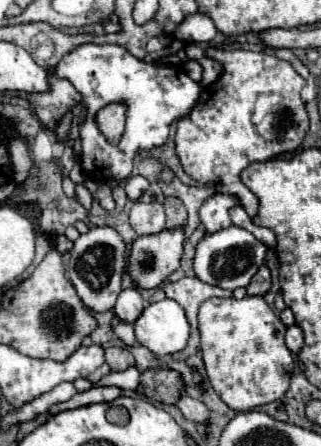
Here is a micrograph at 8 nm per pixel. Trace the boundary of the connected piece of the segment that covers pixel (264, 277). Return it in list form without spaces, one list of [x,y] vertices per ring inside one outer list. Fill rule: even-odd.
[[[262,265],[254,279],[250,281],[250,285],[246,287],[246,291],[248,295],[264,295],[268,289],[270,289],[270,271]]]

